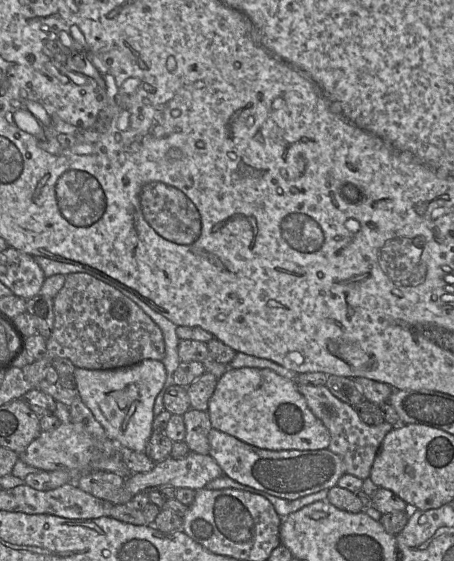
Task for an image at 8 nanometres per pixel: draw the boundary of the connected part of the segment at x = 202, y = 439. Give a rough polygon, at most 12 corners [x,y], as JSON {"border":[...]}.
{"border":[[190,408],[183,415],[189,450],[209,454],[212,425],[208,412]]}

